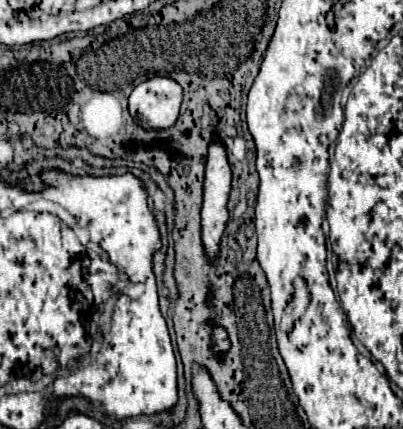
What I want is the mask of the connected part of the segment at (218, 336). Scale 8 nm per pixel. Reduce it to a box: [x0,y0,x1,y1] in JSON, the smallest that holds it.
[212,326,230,356]

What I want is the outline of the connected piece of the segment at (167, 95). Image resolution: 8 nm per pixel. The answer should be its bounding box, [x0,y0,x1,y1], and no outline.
[128,76,182,130]

